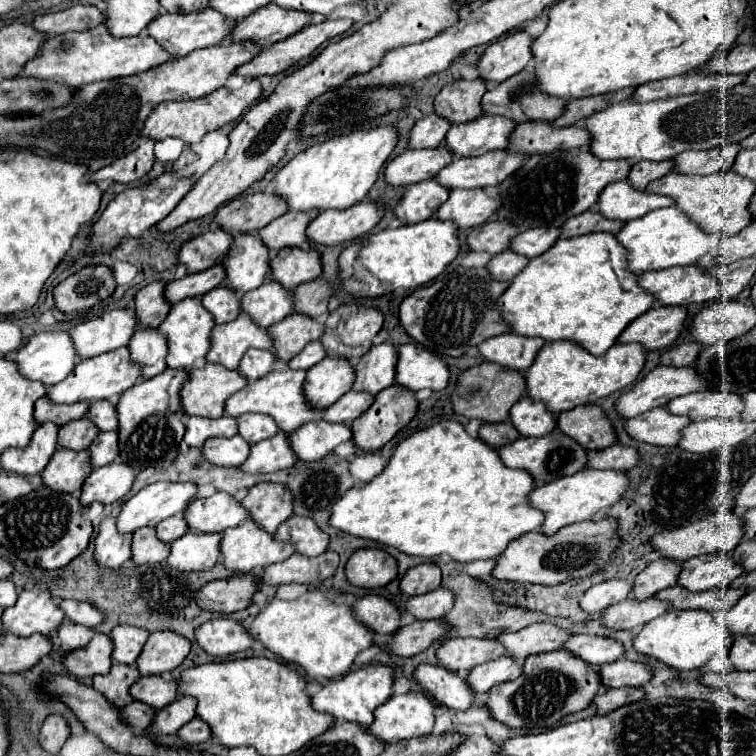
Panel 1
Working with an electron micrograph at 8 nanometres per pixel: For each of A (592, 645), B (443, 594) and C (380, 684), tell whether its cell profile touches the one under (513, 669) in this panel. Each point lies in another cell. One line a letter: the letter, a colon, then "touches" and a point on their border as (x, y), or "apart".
A: apart
B: apart
C: apart

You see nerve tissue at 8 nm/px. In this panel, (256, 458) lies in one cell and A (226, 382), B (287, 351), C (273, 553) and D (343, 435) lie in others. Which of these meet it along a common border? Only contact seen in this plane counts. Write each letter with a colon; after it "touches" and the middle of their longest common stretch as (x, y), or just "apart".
A: apart
B: apart
C: apart
D: touches (292, 448)

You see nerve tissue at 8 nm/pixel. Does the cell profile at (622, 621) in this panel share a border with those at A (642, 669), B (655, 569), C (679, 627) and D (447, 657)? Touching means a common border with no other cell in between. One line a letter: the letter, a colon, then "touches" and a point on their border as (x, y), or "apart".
A: apart
B: touches (642, 598)
C: touches (653, 619)
D: apart

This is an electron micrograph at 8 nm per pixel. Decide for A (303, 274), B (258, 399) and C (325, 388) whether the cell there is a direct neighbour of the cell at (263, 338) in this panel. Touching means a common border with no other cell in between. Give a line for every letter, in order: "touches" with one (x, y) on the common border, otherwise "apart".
A: apart
B: apart
C: apart

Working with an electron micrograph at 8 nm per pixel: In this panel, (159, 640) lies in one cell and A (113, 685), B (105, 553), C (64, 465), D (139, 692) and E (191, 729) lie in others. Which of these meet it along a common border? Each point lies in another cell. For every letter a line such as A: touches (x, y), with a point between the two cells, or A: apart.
A: touches (138, 669)
B: apart
C: apart
D: touches (151, 674)
E: apart

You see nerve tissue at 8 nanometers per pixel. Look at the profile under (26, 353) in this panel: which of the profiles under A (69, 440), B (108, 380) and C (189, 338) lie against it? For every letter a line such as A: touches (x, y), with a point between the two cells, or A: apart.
A: apart
B: touches (66, 376)
C: apart

